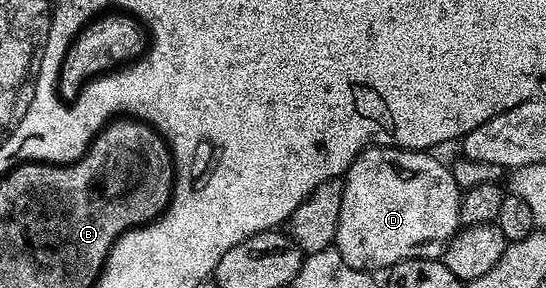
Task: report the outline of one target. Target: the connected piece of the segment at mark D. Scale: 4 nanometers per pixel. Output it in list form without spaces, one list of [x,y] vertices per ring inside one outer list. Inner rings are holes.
[[[376,145],[363,149],[344,174],[344,195],[340,203],[340,223],[336,227],[333,248],[353,269],[367,271],[389,270],[390,266],[409,257],[441,258],[446,242],[460,228],[460,203],[463,190],[459,189],[451,166],[434,158],[430,151],[396,149],[392,145]]]

